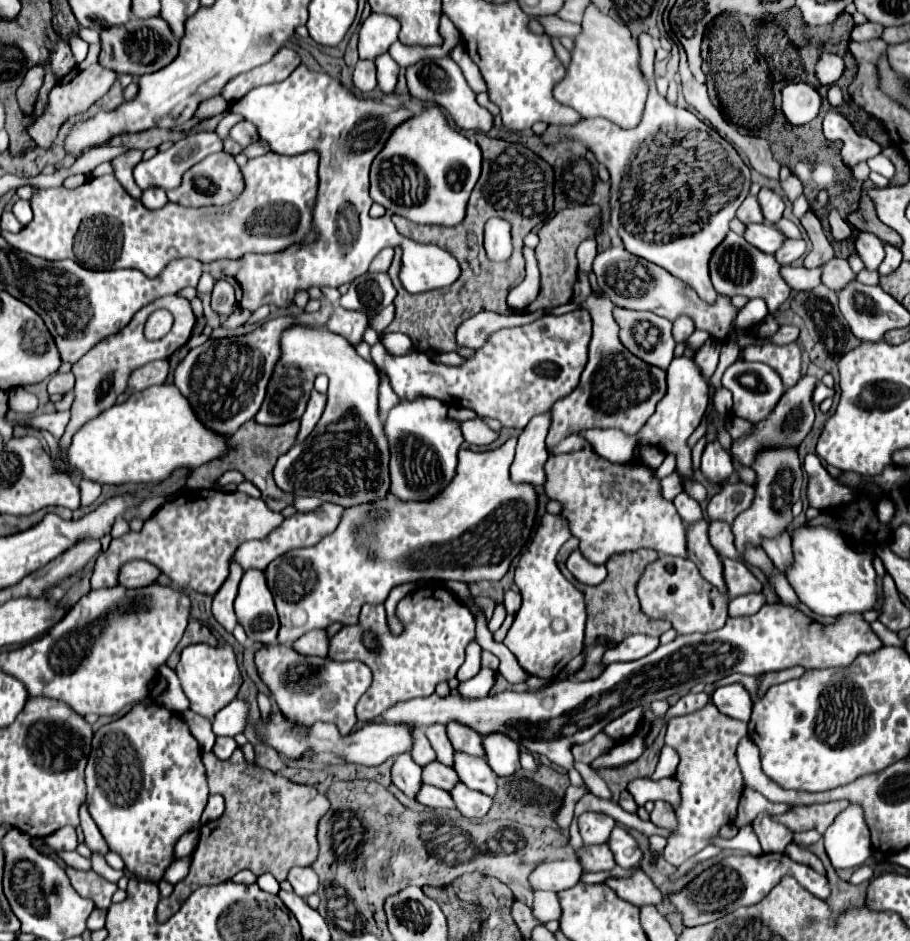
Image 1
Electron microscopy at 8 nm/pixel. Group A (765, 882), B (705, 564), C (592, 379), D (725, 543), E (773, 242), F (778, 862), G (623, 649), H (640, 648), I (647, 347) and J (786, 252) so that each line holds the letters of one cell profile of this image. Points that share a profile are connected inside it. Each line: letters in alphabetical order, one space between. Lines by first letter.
A F
B
C
D
E
G H
I
J

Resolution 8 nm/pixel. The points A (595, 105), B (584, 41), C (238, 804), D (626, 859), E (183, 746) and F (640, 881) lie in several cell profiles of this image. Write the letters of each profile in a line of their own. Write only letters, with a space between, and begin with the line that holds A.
A B
C
D
E
F

